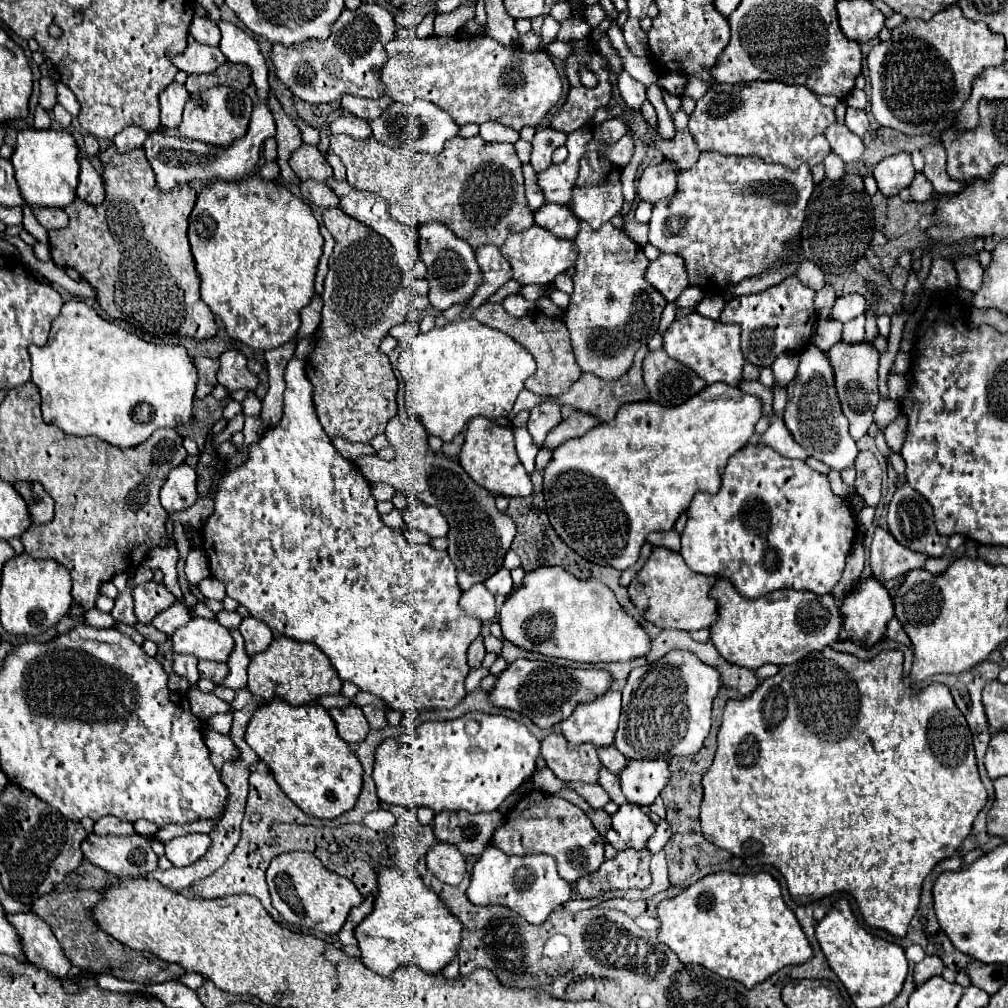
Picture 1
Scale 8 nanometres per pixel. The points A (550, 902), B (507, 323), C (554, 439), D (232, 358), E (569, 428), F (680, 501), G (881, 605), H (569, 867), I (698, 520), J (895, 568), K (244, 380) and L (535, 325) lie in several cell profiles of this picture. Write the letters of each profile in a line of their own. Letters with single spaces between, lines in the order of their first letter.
A
B L
C E
D K
F
G
H
I
J

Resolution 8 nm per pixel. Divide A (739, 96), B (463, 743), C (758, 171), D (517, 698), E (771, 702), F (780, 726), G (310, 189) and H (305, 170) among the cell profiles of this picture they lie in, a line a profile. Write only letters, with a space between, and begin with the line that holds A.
A
B
C
D
E F
G
H

